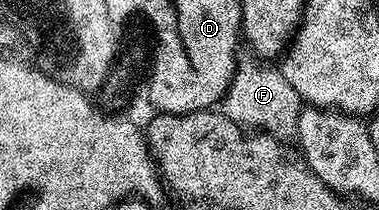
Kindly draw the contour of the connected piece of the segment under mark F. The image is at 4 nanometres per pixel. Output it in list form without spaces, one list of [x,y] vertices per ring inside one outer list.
[[[260,59],[241,60],[237,64],[228,91],[222,98],[222,112],[225,117],[235,121],[237,125],[248,131],[267,131],[279,134],[279,129],[295,130],[296,121],[300,117],[302,102],[298,91],[286,83],[279,68],[270,66]]]

